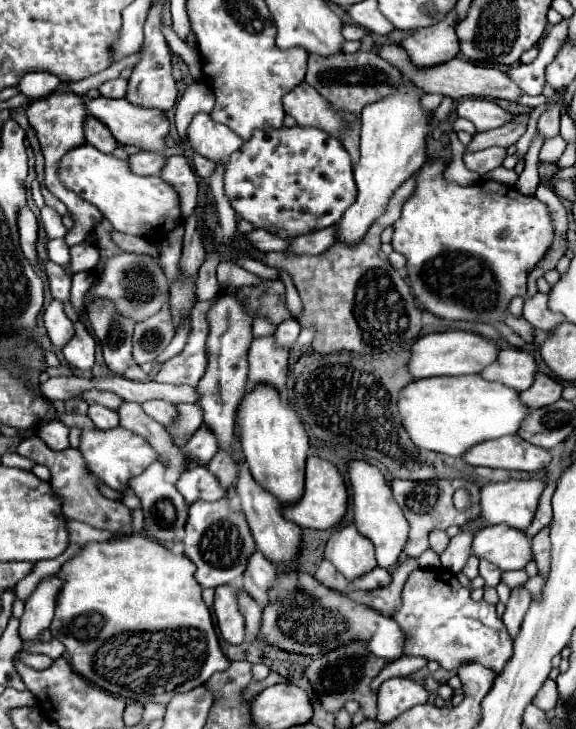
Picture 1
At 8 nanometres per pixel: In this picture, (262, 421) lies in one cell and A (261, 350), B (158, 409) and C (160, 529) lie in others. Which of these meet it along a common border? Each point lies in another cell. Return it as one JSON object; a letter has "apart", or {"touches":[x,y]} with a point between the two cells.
{"A":{"touches":[271,387]},"B":"apart","C":"apart"}

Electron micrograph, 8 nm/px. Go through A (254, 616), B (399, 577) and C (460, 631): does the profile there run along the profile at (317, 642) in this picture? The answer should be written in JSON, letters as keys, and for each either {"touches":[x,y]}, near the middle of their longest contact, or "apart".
{"A":{"touches":[261,622]},"B":{"touches":[367,606]},"C":{"touches":[403,633]}}

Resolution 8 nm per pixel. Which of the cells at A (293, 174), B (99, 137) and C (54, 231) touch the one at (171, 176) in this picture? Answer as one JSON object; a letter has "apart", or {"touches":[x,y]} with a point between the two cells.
{"A":"apart","B":"apart","C":"apart"}

